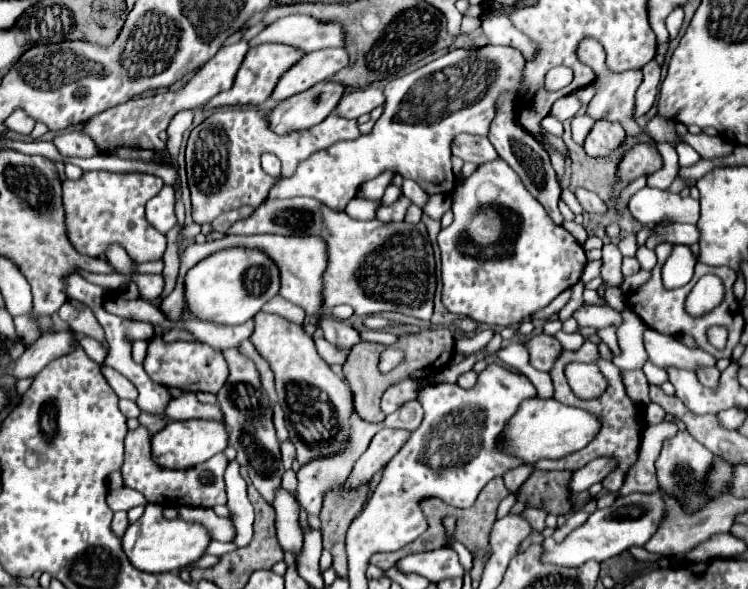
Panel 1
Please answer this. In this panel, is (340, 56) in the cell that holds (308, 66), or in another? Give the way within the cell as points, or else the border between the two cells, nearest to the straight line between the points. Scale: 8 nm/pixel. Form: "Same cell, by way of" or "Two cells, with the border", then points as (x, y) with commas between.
Same cell, by way of (324, 55)

